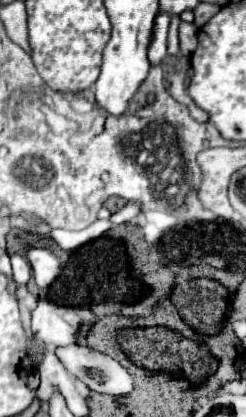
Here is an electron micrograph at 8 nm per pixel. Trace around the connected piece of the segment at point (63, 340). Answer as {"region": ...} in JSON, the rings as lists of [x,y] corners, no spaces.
{"region":[[[39,301],[33,309],[35,339],[49,347],[65,347],[77,341],[77,331],[59,315],[59,307],[49,301]]]}

